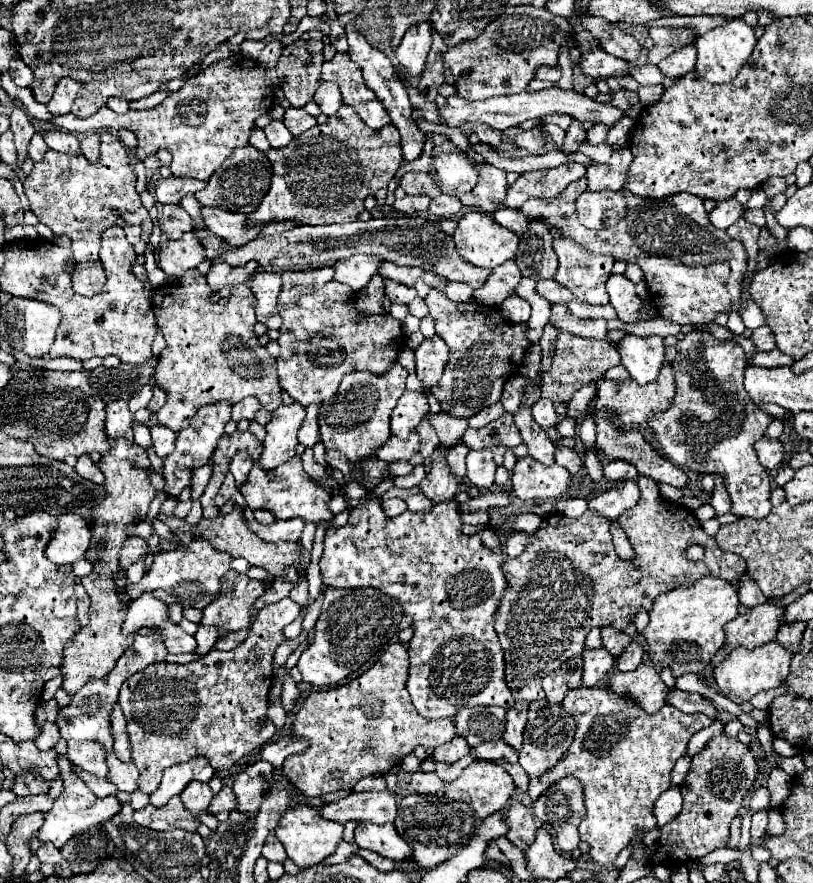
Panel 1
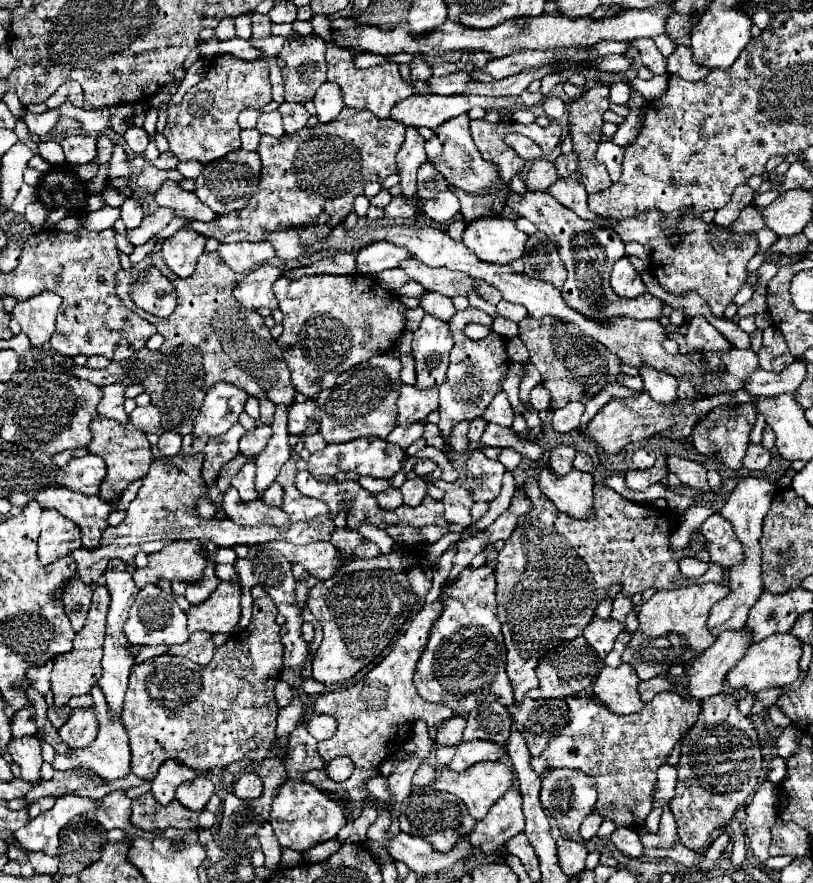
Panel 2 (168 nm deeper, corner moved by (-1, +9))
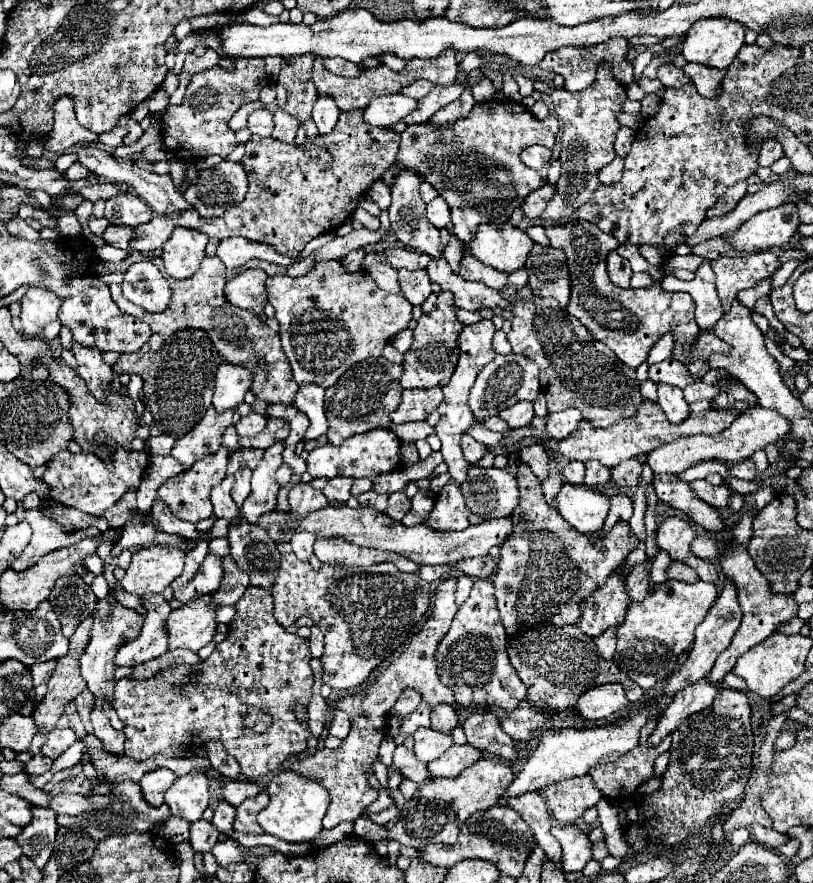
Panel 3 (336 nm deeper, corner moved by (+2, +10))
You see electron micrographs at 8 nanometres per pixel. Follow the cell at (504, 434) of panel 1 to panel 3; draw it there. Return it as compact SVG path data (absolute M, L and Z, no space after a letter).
M537 443L537 445L531 445L531 447L523 447L519 449L519 459L523 463L527 463L531 467L531 471L539 477L539 479L545 479L547 477L547 471L549 471L549 465L547 465L547 453L543 451L543 447Z

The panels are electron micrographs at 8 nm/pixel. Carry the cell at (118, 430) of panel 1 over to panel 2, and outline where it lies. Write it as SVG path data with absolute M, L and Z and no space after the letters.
M110 384L110 386L102 386L102 400L98 404L98 414L108 416L108 418L116 418L118 422L128 422L128 414L124 412L124 386L122 384Z

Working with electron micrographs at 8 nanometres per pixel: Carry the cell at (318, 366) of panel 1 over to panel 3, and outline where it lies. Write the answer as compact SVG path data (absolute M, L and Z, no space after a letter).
M339 261L317 263L305 277L267 277L269 303L275 307L275 319L279 321L279 337L283 351L291 363L297 385L315 383L321 387L331 387L351 365L367 357L379 357L381 349L391 337L409 327L411 303L403 295L391 295L377 287L371 275L365 271L347 273Z

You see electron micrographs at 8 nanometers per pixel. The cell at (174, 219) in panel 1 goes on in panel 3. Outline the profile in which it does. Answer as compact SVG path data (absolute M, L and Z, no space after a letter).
M109 225L103 233L103 239L113 247L127 249L129 243L133 241L133 233L135 233L135 229L129 225Z

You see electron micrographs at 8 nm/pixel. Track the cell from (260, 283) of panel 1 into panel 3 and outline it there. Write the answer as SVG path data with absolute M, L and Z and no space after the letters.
M247 269L227 281L225 297L241 309L255 309L257 305L267 303L265 279L267 273L263 269Z

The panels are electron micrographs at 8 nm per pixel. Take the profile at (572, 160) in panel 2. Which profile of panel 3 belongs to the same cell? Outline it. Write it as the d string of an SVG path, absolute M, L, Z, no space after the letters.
M545 183L541 189L531 191L529 197L523 203L525 217L529 217L529 219L539 217L543 213L543 209L549 205L549 201L553 199L555 193L557 193L557 185L553 185L553 183Z

